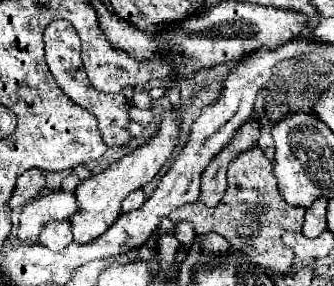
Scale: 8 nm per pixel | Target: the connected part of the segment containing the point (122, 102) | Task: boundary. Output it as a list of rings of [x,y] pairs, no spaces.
[[[54,20],[44,30],[44,42],[46,42],[46,62],[48,62],[52,76],[56,78],[58,86],[76,104],[90,110],[98,118],[98,128],[104,136],[106,146],[114,148],[114,146],[126,144],[128,138],[130,138],[130,132],[126,132],[126,126],[130,124],[130,120],[128,120],[128,100],[122,94],[104,94],[104,92],[98,92],[92,86],[88,86],[88,78],[84,76],[84,66],[82,66],[80,38],[78,38],[74,26],[64,22],[64,20]]]

